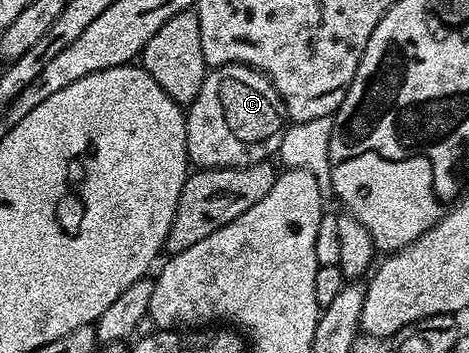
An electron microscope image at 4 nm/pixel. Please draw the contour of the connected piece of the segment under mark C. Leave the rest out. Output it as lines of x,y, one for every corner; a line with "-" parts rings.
230,63
226,67
215,67
207,74
204,85
200,89
198,96
188,105
185,112
186,117
186,157
195,168
205,169
208,167
250,167
253,163
261,163
269,160
279,150
282,135
288,126
286,112
282,106
282,98
278,95
278,90
272,85
272,81
265,73
256,70
254,67
245,67
239,63

